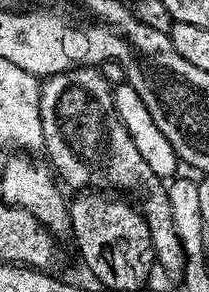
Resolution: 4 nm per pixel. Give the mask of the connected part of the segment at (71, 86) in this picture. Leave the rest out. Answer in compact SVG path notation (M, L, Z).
M75 66L42 79L39 111L46 161L64 183L67 181L71 186L79 186L75 188L114 188L143 198L141 213L149 224L156 263L169 273L178 275L184 268L184 252L174 226L168 187L137 152L129 132L113 113L112 91L113 86L103 79L98 69L89 66Z

